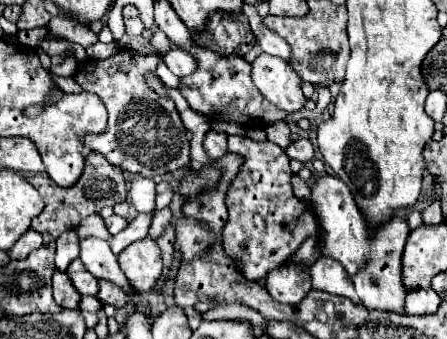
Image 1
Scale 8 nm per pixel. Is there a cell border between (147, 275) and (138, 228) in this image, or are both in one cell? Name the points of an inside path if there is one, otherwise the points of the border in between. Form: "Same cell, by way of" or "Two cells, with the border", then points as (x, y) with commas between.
Two cells, with the border (117, 255), (120, 255), (124, 248), (127, 248), (130, 244), (148, 237)

